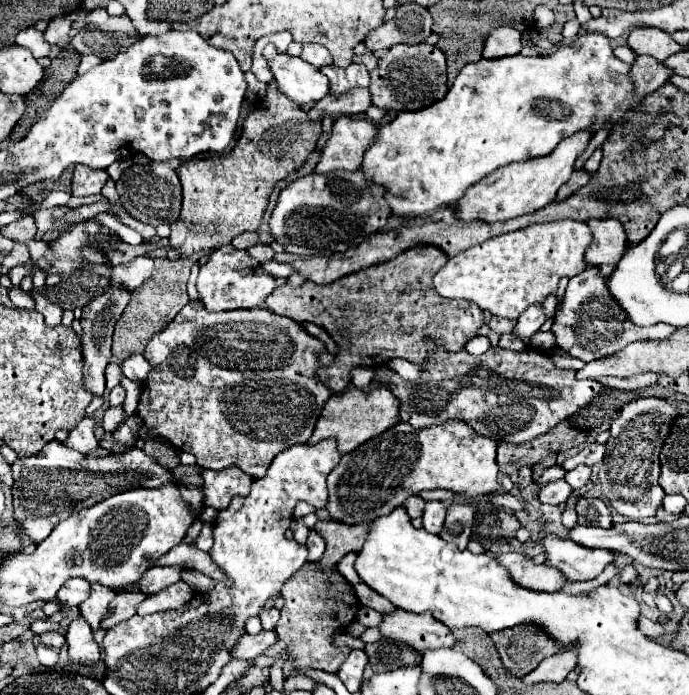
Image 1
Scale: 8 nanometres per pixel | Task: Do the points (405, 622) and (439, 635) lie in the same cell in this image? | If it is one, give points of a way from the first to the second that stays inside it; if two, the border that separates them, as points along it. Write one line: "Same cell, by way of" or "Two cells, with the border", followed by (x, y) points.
Same cell, by way of (439, 631)

